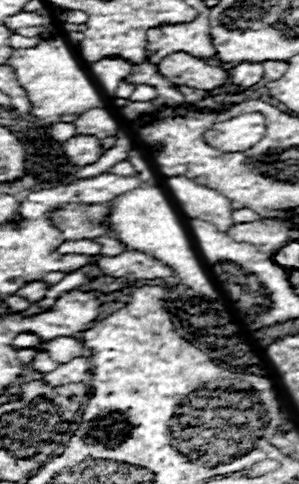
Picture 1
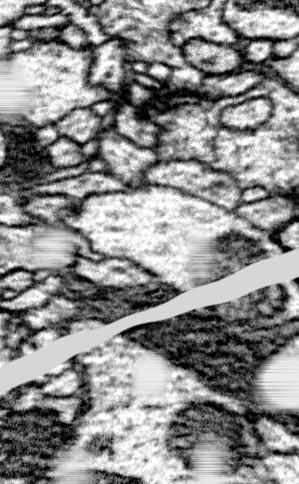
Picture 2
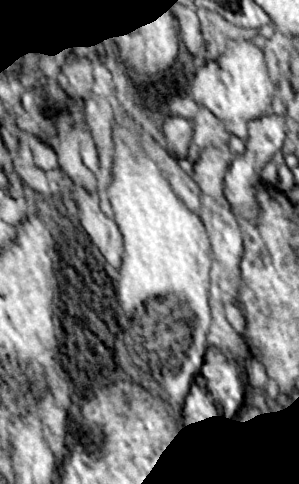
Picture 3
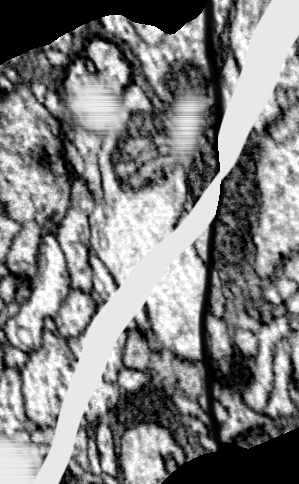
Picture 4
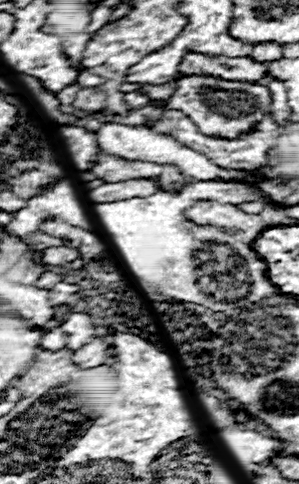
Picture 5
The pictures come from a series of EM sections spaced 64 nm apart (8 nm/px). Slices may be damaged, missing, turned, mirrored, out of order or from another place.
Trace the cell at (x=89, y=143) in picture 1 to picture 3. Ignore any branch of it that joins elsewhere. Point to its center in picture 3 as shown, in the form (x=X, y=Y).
(x=176, y=130)

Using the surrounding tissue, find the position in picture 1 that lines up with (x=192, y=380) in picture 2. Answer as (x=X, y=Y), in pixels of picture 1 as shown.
(x=203, y=366)

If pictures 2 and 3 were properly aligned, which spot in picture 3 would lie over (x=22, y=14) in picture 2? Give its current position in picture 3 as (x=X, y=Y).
(x=287, y=23)

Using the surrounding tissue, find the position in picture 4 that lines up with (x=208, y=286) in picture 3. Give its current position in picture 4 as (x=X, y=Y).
(x=98, y=191)

